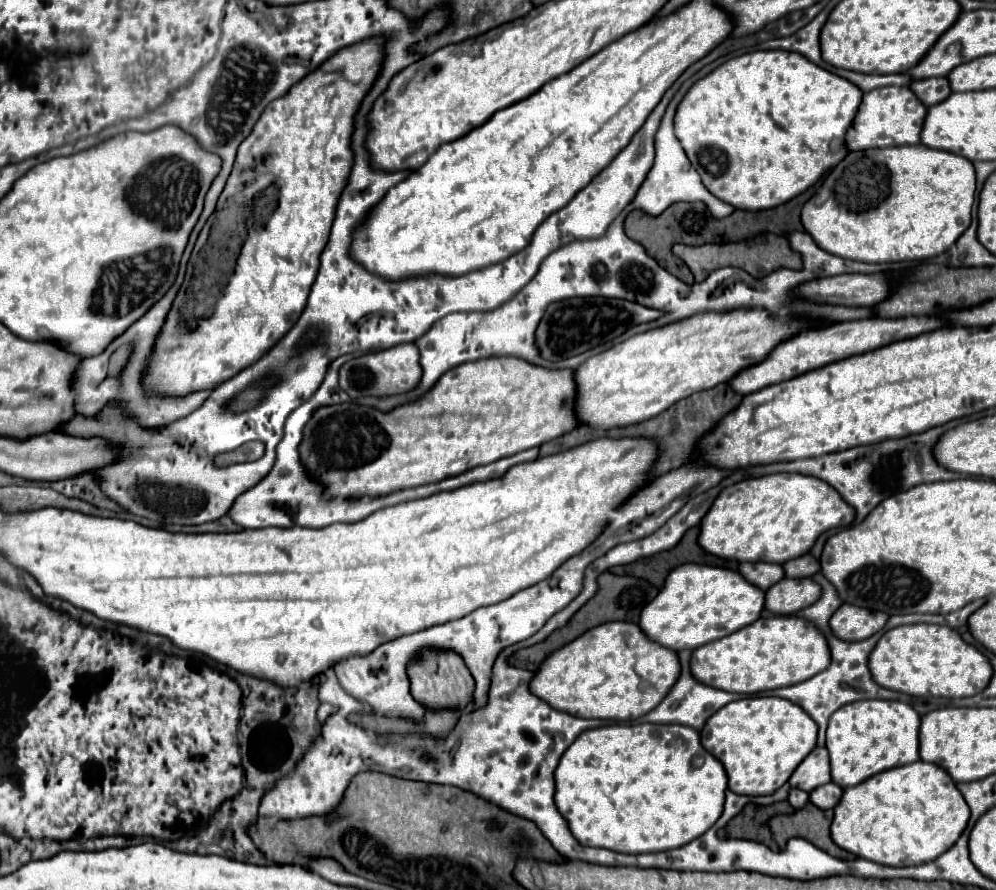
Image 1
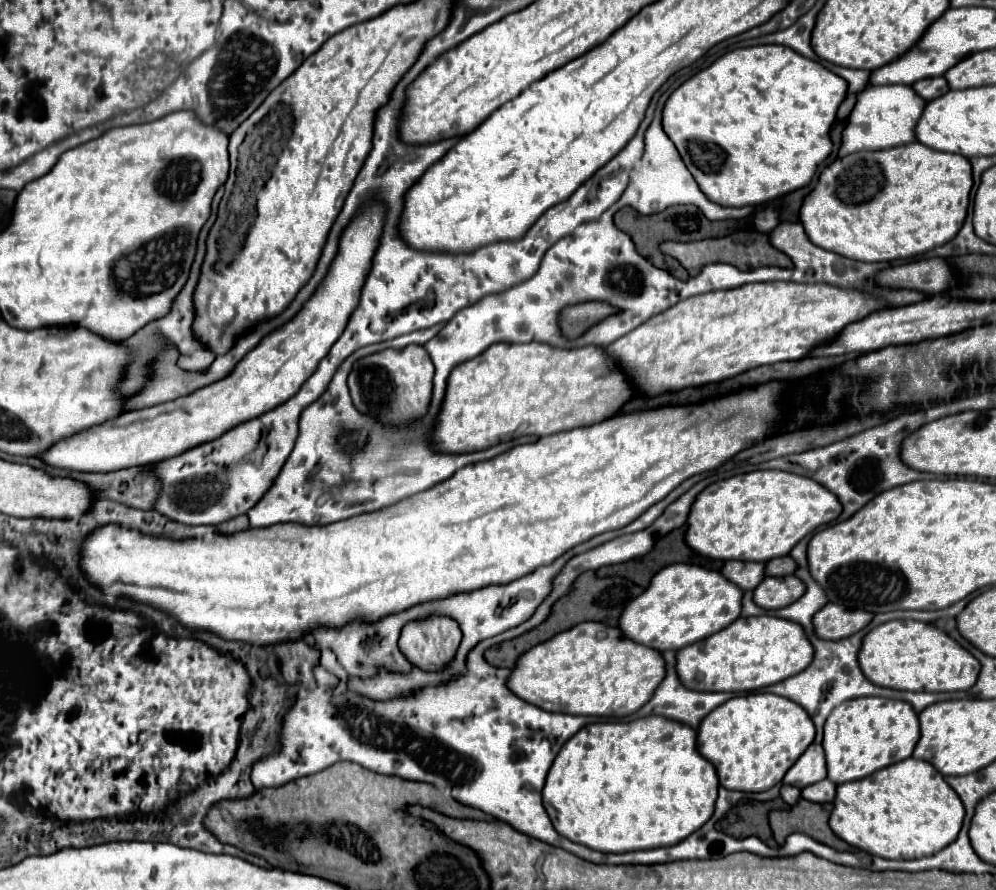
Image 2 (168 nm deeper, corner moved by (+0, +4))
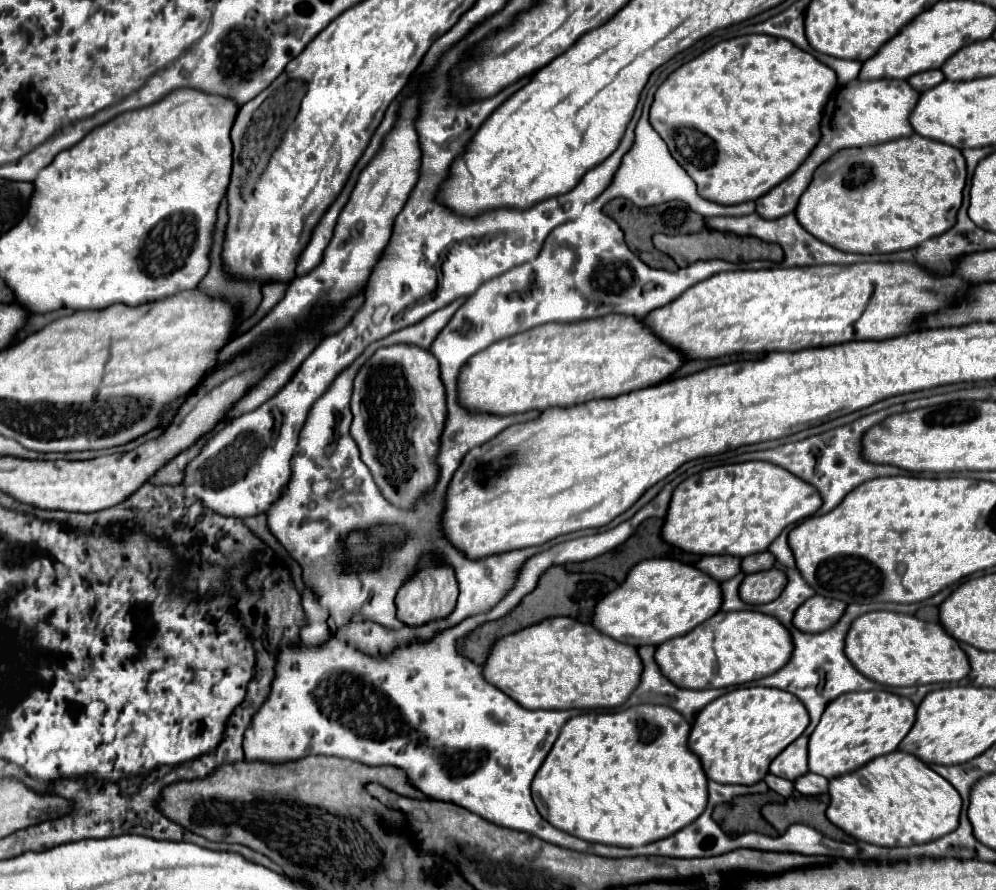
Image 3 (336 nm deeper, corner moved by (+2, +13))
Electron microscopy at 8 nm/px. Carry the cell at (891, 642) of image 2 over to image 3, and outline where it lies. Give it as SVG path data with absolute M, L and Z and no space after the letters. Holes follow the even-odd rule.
M867 612L853 620L845 636L845 656L869 680L883 686L917 686L959 682L969 674L969 660L959 642L941 624L923 622L909 614Z

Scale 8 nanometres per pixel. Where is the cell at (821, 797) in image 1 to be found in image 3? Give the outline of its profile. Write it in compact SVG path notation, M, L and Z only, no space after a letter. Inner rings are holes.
M805 774L795 780L795 788L804 796L819 796L827 792L827 780L819 774Z

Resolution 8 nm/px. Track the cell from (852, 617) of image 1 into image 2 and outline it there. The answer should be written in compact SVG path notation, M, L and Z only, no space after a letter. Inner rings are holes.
M827 603L819 615L813 617L815 631L821 639L845 639L871 623L873 615L869 611L851 611L839 607L839 603Z

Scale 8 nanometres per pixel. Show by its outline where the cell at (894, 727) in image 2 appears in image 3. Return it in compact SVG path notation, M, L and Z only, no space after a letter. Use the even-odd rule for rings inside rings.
M885 690L841 694L825 708L821 722L809 738L809 772L821 774L827 780L855 772L873 758L895 752L913 724L915 704L909 698Z

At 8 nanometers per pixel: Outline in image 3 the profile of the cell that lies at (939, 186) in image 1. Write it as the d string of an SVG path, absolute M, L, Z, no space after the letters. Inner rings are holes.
M919 134L869 148L847 148L817 168L795 216L809 234L843 252L909 250L953 226L967 178L963 160L961 150Z

